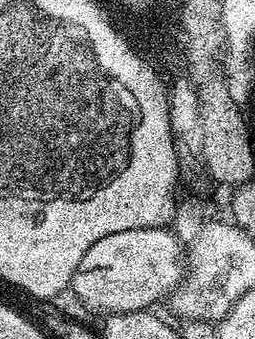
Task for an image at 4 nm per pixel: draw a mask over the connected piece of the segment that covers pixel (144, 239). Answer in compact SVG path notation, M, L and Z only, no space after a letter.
M170 227L162 228L138 228L137 230L121 230L117 234L109 234L101 238L85 254L78 271L71 279L70 291L87 308L102 314L114 314L117 312L141 312L150 309L151 304L158 300L166 301L185 279L185 273L189 268L189 260L185 255L185 244L171 233Z

